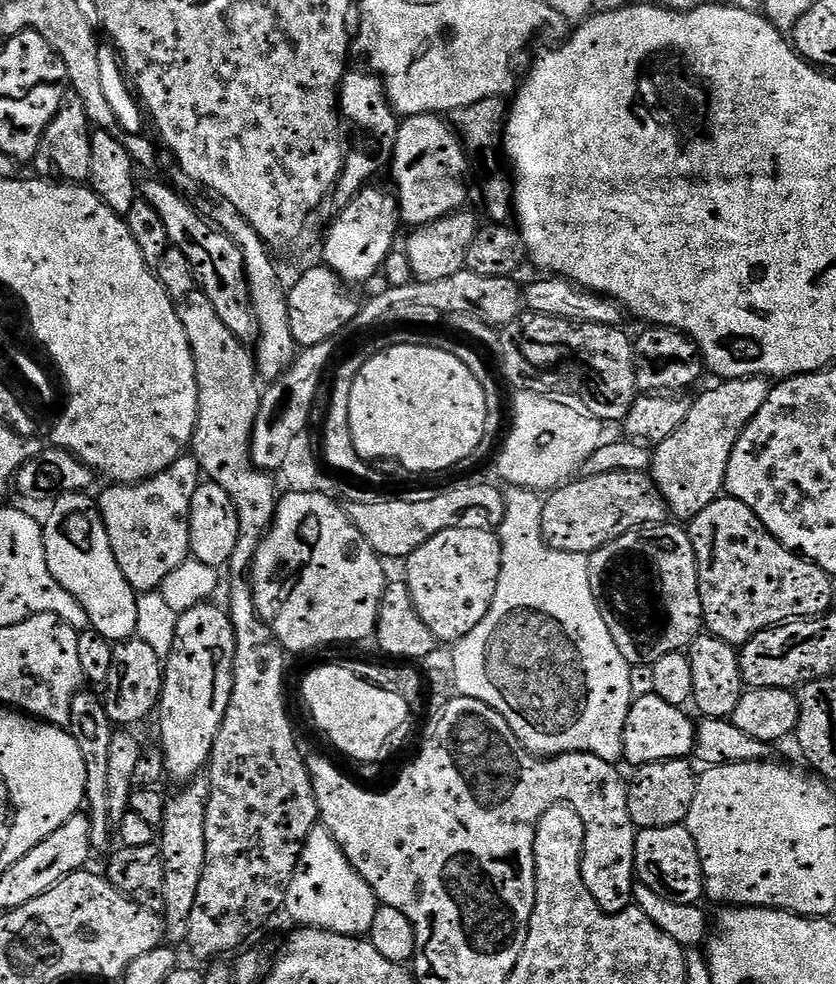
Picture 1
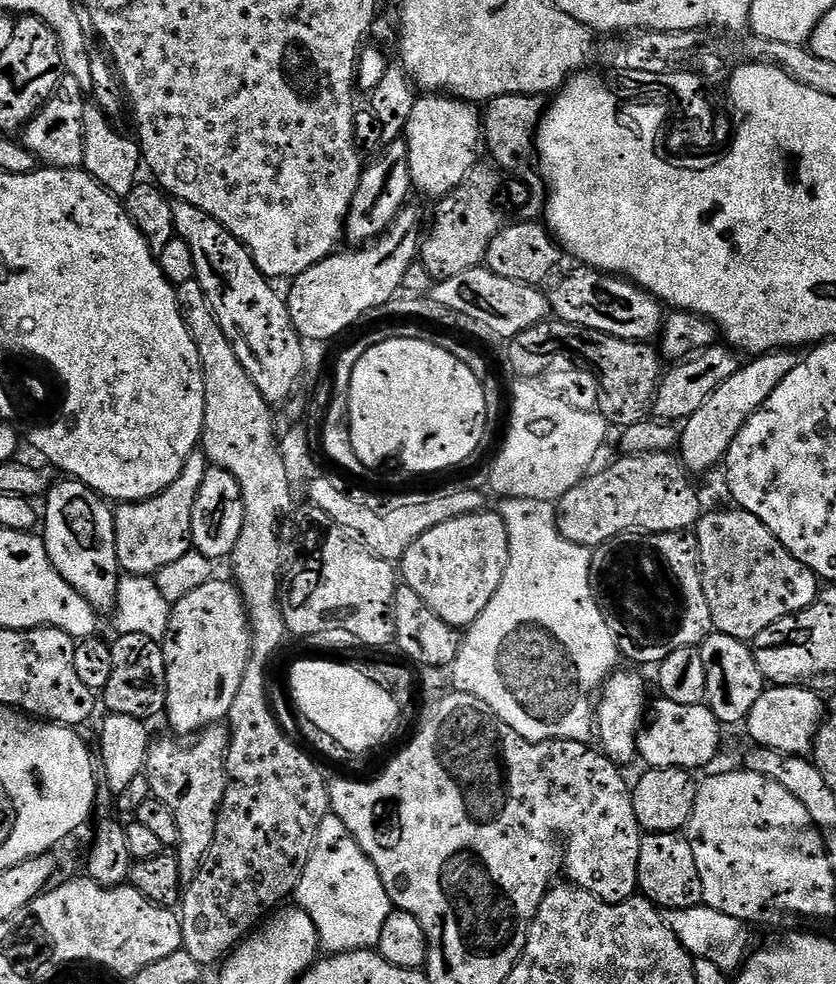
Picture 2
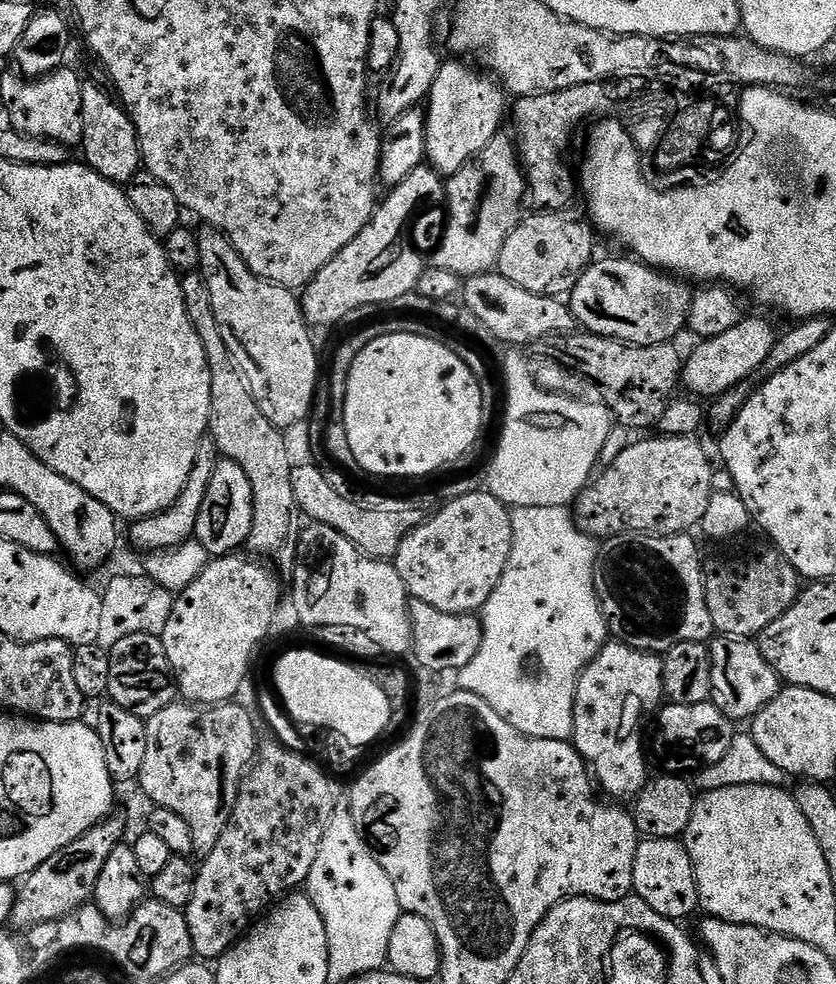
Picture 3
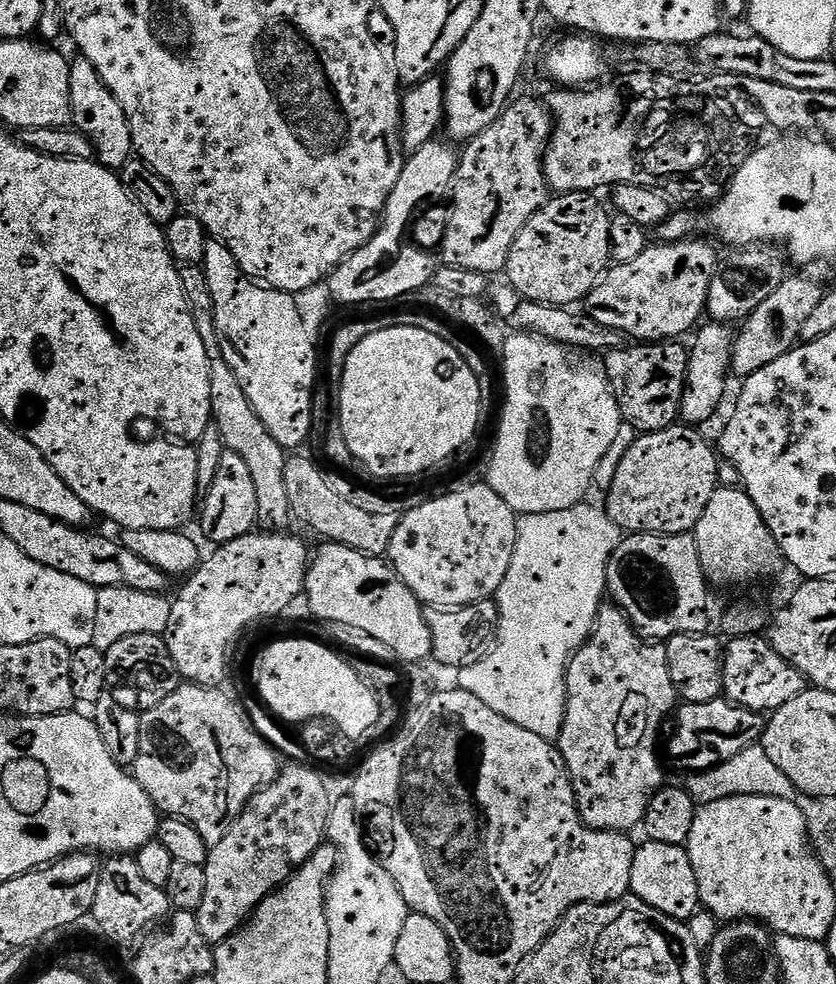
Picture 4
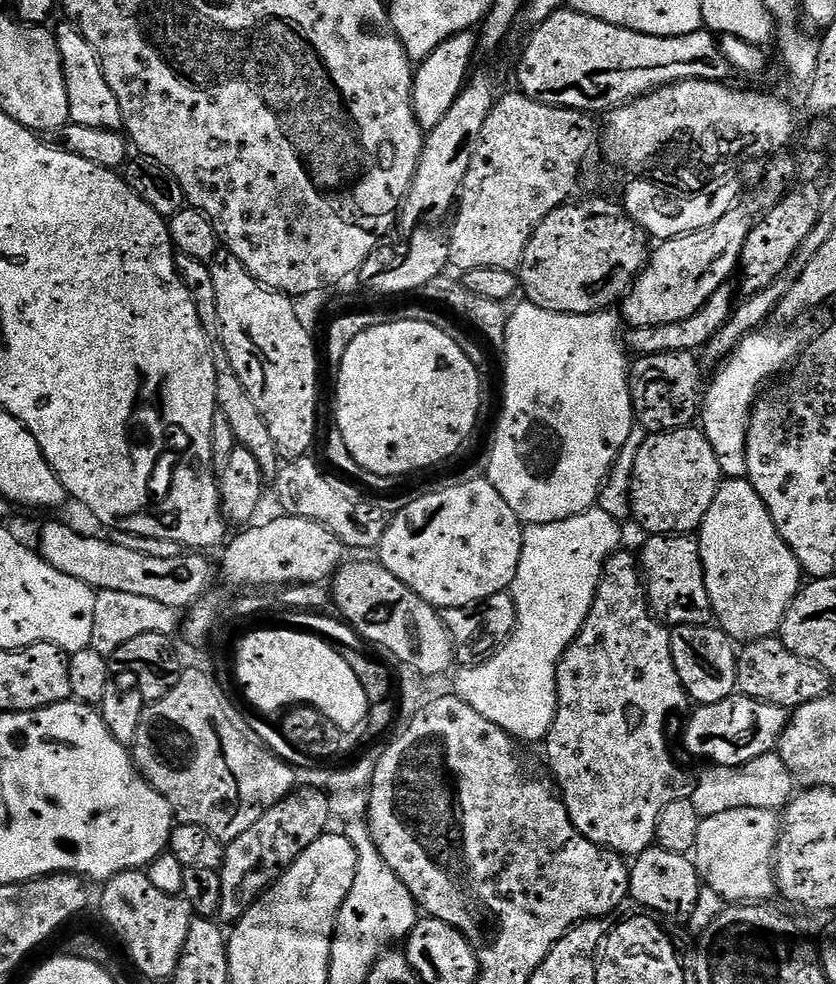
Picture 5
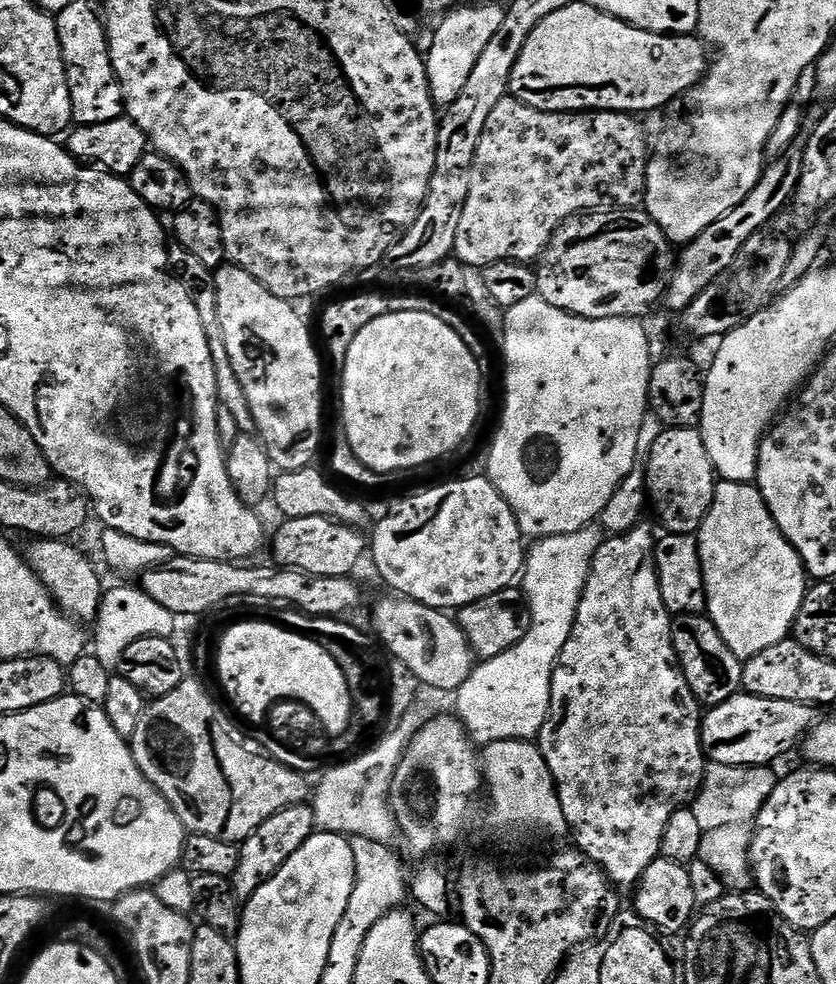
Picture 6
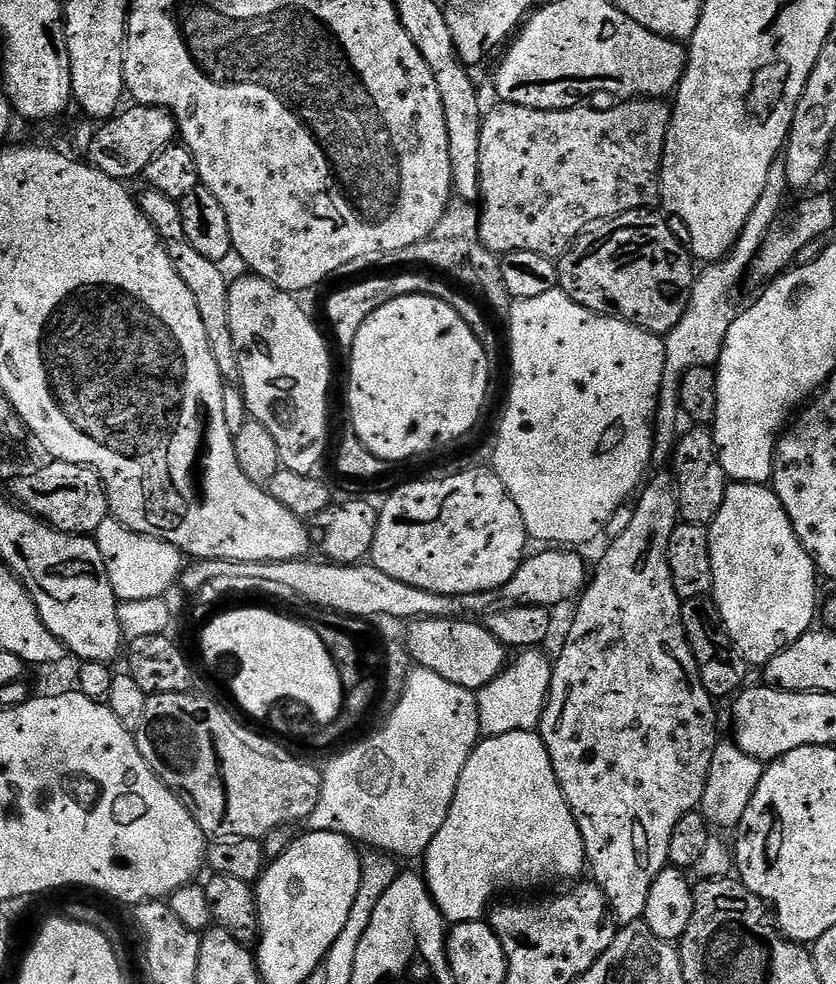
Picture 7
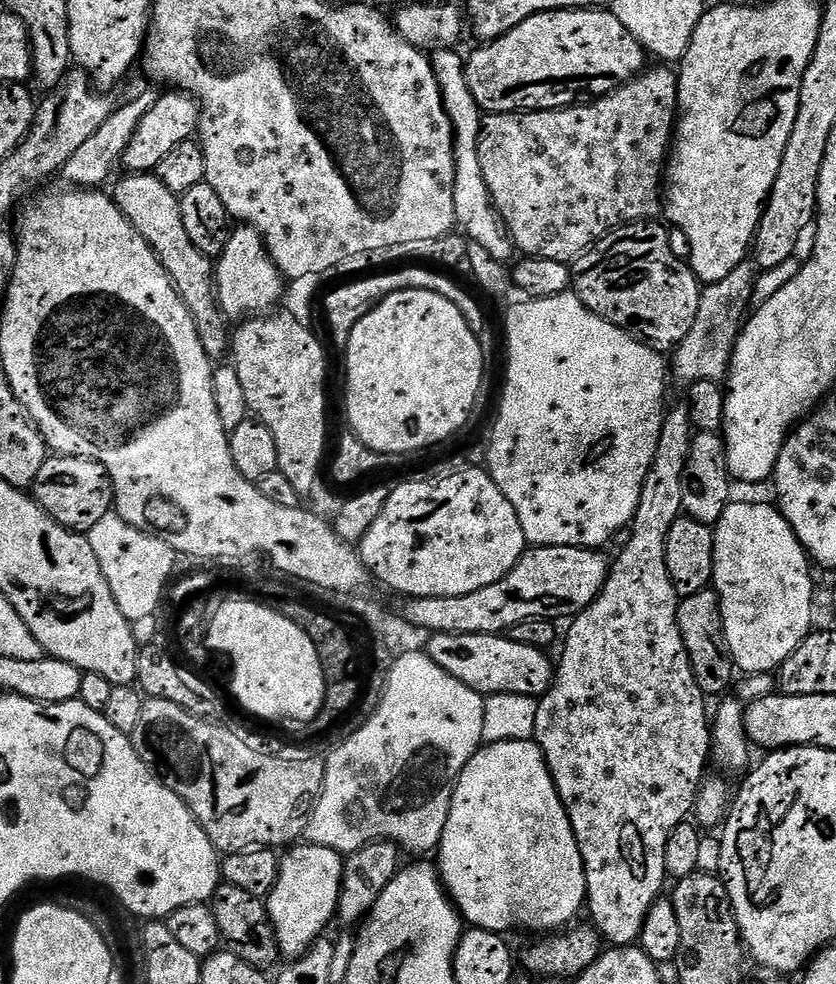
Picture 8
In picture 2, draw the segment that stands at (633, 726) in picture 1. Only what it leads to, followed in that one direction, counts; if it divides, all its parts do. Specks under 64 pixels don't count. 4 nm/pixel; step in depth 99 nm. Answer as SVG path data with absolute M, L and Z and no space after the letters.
M663 698L657 701L653 708L651 705L650 719L641 727L640 734L636 737L639 759L644 759L648 768L703 770L722 747L720 719L709 710L707 703L681 706L678 702Z

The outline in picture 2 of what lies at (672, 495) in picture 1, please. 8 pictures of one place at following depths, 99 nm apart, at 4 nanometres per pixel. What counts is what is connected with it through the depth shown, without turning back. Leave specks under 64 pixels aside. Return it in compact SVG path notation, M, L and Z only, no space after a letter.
M796 350L767 352L764 356L749 359L736 371L734 378L726 378L726 382L722 382L722 386L718 386L718 390L714 390L714 394L710 394L710 398L706 398L698 410L694 410L690 419L683 421L678 455L689 473L708 472L723 461L734 438L738 438L738 430L742 430L742 426L746 426L748 419L762 407L766 398L778 390L782 378L786 378L786 374L790 374L801 359L801 353Z

